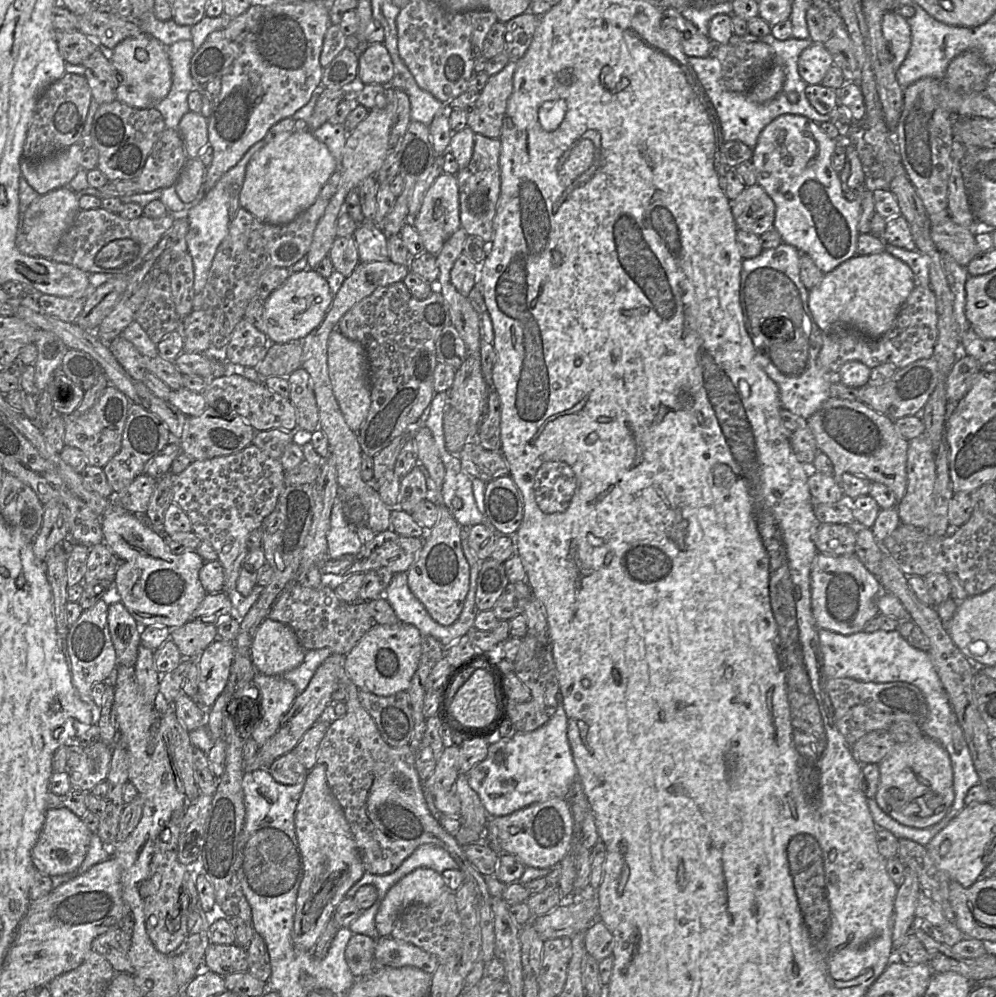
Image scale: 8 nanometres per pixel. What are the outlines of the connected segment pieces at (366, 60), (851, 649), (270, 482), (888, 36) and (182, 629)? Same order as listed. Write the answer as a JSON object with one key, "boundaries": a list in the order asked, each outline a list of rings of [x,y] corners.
{"boundaries":[[[[383,43],[367,44],[359,53],[359,85],[389,85],[394,74],[391,56]]],[[[818,629],[823,673],[826,678],[852,678],[861,682],[887,683],[904,681],[918,687],[924,694],[929,712],[920,725],[923,733],[938,741],[949,754],[953,771],[954,800],[946,815],[927,828],[905,826],[887,815],[874,798],[867,798],[867,804],[877,828],[890,831],[898,839],[905,838],[926,846],[929,841],[965,807],[964,799],[969,789],[980,782],[972,756],[952,708],[949,696],[933,666],[928,652],[911,646],[897,631],[877,630],[842,635],[827,629]]],[[[250,444],[234,454],[193,460],[181,473],[172,474],[171,501],[188,515],[192,531],[201,540],[208,541],[217,552],[217,560],[224,568],[225,581],[222,591],[234,595],[242,562],[248,553],[249,534],[258,529],[264,518],[274,510],[278,497],[285,487],[284,472],[279,459],[268,456],[258,447]]],[[[895,11],[885,12],[882,32],[893,59],[893,70],[897,72],[911,47],[911,29],[907,19]]],[[[188,621],[170,629],[170,639],[176,644],[183,658],[197,660],[198,656],[218,638],[217,625]]]]}

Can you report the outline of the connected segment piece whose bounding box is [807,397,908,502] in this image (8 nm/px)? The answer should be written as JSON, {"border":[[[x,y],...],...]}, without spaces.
{"border":[[[830,397],[807,419],[819,452],[831,460],[834,477],[845,472],[866,477],[889,487],[896,499],[902,500],[907,487],[908,441],[896,431],[894,421],[871,409],[861,401],[848,401]]]}

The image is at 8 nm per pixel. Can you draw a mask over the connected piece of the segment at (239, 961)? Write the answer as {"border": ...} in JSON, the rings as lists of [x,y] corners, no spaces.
{"border":[[[209,943],[204,956],[204,967],[223,977],[233,973],[247,972],[246,948],[236,944]]]}

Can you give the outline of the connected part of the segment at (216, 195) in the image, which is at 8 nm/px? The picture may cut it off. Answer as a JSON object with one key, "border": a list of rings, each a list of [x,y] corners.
{"border":[[[265,137],[255,143],[242,157],[242,159],[228,172],[226,172],[216,183],[216,185],[205,193],[199,202],[194,202],[188,206],[185,216],[189,222],[189,230],[186,234],[187,251],[189,252],[194,268],[194,291],[195,294],[202,293],[207,282],[208,273],[212,266],[213,259],[217,249],[228,235],[231,224],[229,218],[229,202],[230,197],[234,193],[235,187],[242,187],[246,167],[251,157],[265,146]]]}

